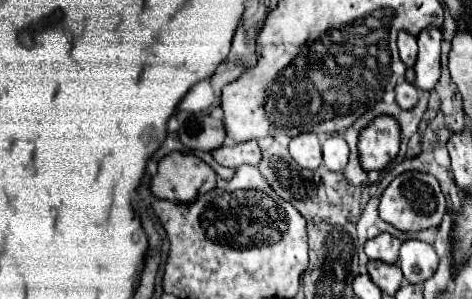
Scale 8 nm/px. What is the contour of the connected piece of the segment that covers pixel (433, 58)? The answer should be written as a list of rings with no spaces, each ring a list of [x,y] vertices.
[[[429,25],[423,29],[423,33],[417,35],[417,39],[419,39],[419,57],[415,63],[415,73],[417,73],[415,85],[419,89],[433,91],[441,75],[441,69],[439,69],[441,29],[435,25]]]

